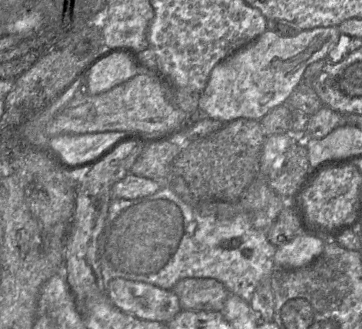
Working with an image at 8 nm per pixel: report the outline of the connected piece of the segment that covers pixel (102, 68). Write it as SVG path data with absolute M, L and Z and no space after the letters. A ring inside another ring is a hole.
M114 50L96 60L87 70L87 93L96 95L106 92L138 74L145 74L127 50Z

